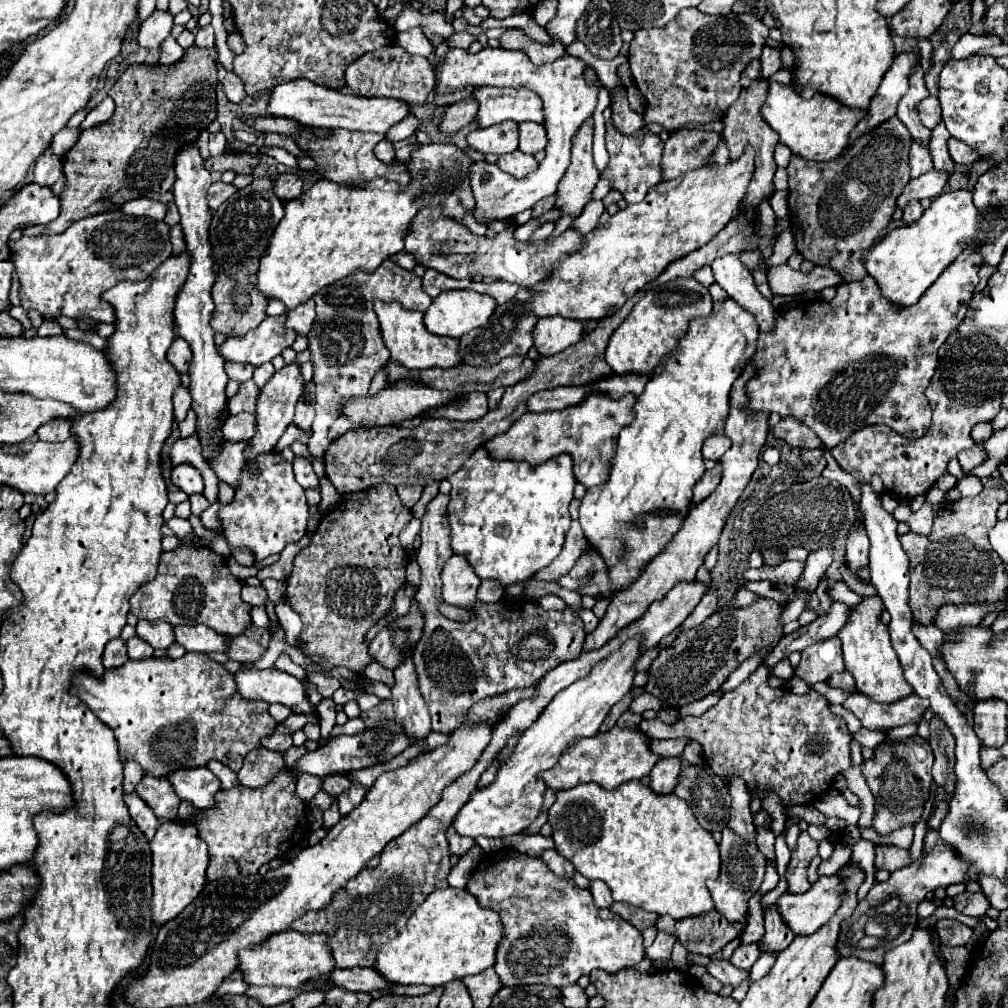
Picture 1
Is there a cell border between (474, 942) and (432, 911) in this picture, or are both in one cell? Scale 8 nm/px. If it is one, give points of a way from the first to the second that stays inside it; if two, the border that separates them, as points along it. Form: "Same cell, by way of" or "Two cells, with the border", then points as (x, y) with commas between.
Same cell, by way of (449, 930)

